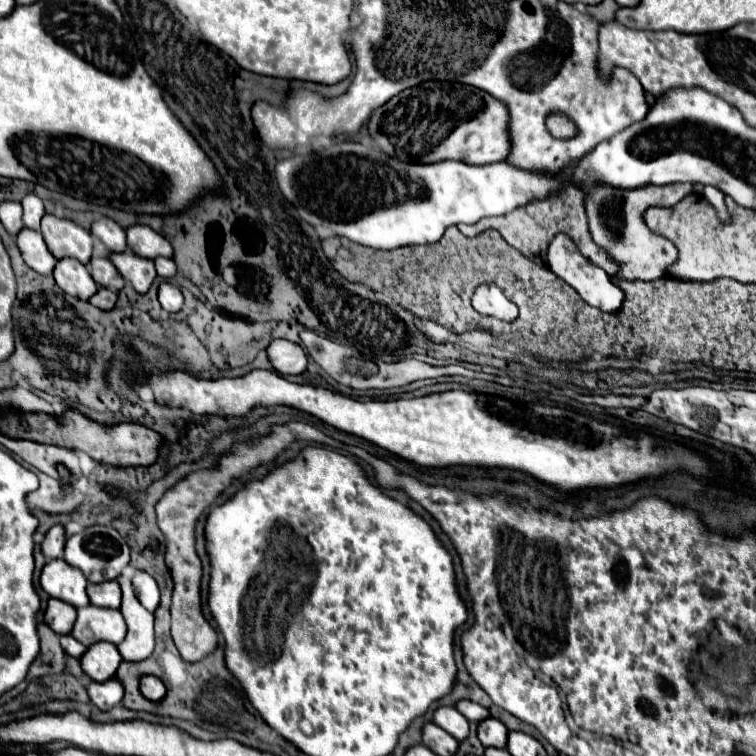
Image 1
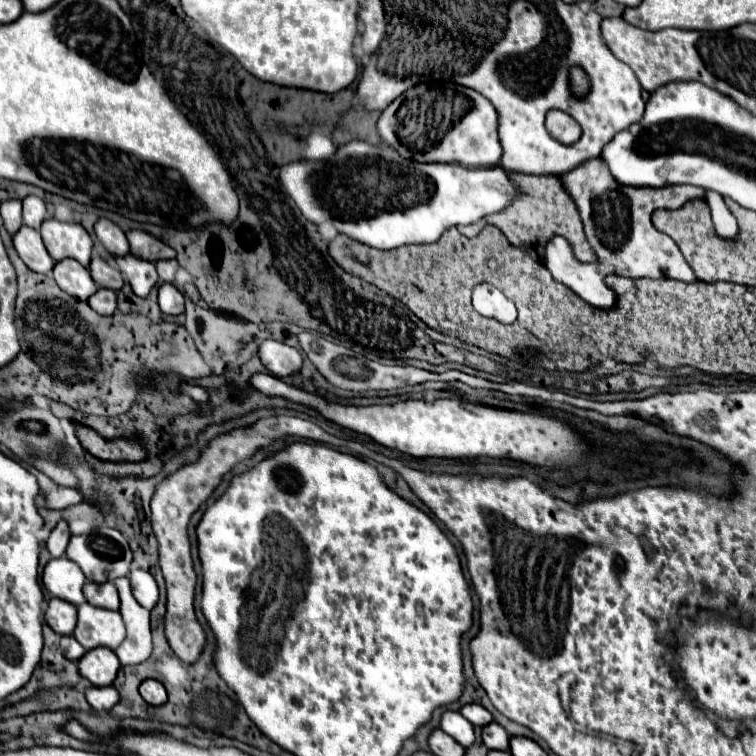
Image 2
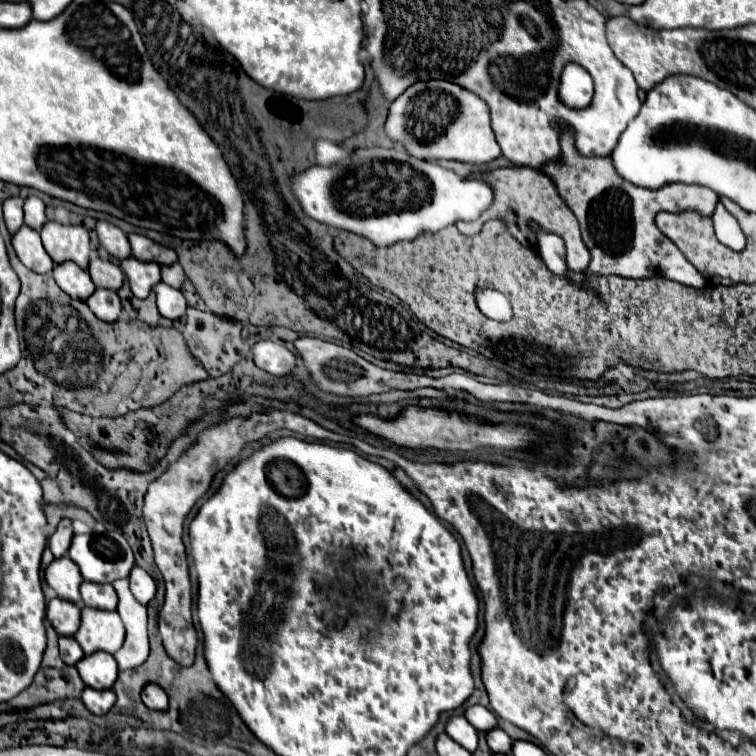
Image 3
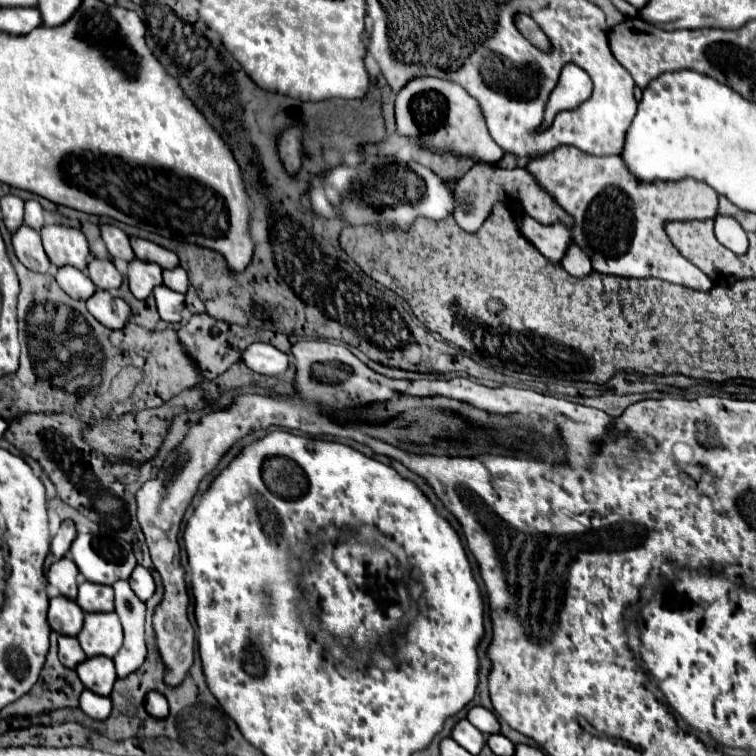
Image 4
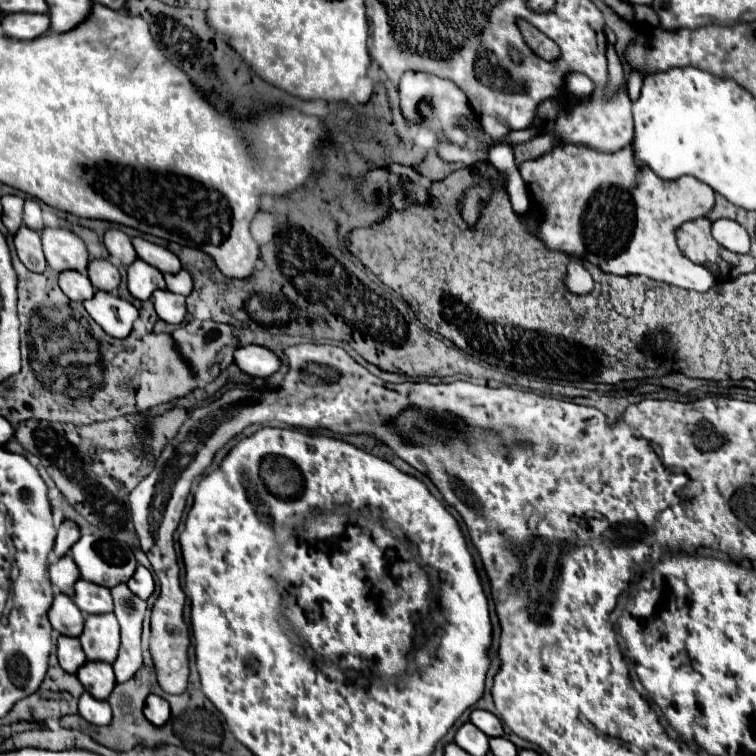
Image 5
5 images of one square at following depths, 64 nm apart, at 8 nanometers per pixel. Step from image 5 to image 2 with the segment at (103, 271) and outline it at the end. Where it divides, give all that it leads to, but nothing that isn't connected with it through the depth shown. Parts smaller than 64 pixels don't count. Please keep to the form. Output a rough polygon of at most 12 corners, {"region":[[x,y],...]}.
{"region":[[100,256],[88,270],[100,288],[120,290],[120,272]]}

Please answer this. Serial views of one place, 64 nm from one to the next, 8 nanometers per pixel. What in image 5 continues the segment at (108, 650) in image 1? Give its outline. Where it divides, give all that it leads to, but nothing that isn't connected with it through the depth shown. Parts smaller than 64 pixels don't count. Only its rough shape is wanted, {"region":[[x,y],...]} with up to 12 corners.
{"region":[[86,662],[78,680],[86,692],[106,700],[116,684],[112,664]]}

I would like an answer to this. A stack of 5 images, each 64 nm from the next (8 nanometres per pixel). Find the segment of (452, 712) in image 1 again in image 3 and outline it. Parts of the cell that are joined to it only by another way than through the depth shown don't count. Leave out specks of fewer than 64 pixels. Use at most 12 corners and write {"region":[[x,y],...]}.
{"region":[[450,716],[446,734],[470,752],[478,732],[464,716]]}

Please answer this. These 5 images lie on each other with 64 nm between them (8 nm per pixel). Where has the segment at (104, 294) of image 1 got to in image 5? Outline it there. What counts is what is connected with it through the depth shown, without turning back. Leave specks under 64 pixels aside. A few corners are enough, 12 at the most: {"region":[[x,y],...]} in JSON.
{"region":[[102,290],[84,308],[110,336],[128,336],[138,310]]}

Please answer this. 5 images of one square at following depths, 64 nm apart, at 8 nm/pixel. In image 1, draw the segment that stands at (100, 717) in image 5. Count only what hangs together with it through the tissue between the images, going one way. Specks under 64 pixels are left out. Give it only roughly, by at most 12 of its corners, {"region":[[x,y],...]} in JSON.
{"region":[[120,680],[92,682],[90,700],[100,710],[110,710],[124,698]]}

